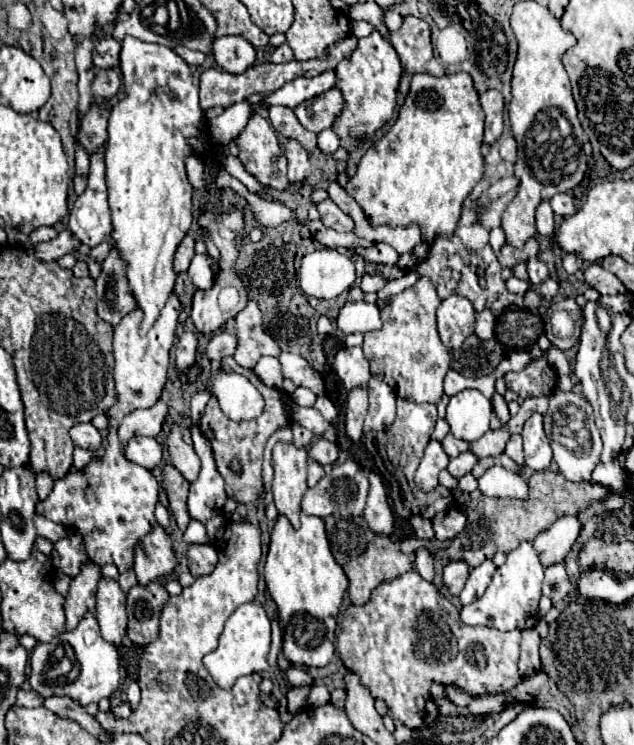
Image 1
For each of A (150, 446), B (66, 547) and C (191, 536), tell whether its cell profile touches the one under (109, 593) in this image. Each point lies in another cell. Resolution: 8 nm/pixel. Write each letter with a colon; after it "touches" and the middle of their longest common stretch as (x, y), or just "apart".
A: apart
B: apart
C: apart

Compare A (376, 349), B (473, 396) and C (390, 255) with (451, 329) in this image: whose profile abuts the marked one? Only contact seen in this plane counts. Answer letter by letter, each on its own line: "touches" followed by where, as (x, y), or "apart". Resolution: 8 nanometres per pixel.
A: touches (437, 329)
B: apart
C: apart

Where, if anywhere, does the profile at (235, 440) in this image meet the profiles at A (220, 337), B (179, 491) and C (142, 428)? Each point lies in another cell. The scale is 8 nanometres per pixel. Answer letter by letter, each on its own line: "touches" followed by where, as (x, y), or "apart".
A: touches (226, 357)
B: apart
C: apart

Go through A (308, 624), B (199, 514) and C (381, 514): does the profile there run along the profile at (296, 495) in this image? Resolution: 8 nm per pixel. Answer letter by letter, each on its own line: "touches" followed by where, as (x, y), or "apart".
A: touches (291, 523)
B: apart
C: apart

